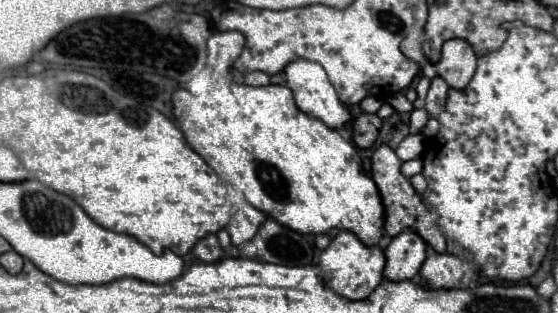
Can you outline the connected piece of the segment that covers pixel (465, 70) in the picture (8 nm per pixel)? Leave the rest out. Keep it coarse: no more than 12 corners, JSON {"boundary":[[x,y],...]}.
{"boundary":[[448,40],[438,64],[422,66],[464,90],[476,72],[476,54],[464,40]]}

